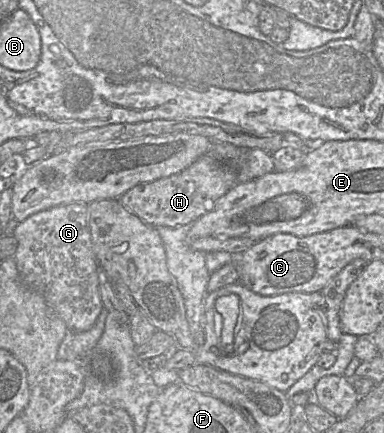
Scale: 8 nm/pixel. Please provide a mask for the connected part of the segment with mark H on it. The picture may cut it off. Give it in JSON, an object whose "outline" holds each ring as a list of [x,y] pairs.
{"outline":[[[213,142],[210,149],[183,171],[156,181],[141,183],[118,199],[130,212],[152,227],[178,227],[191,225],[204,214],[210,212],[217,201],[231,188],[239,184],[238,173],[245,160],[245,152],[254,148],[242,148],[227,142]]]}

